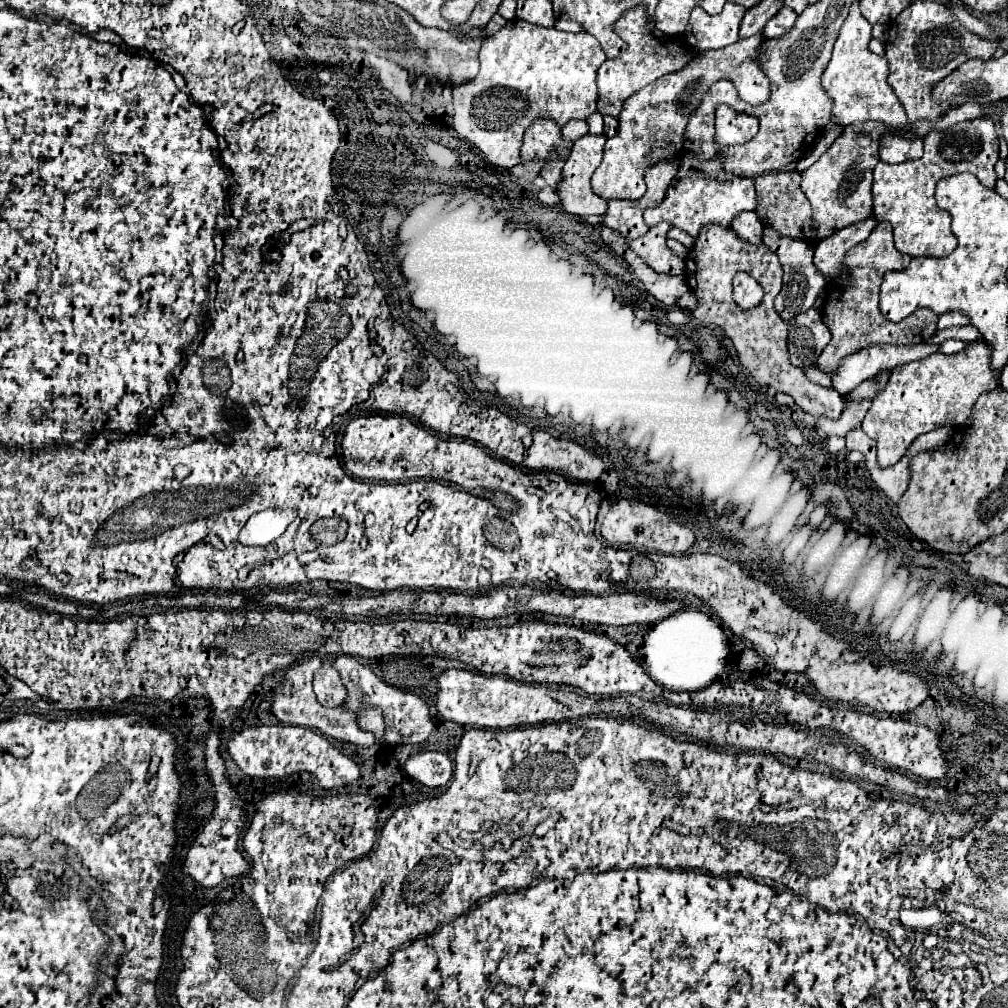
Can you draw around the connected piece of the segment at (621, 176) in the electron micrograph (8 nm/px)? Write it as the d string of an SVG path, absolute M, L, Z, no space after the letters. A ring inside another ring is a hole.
M762 33L752 35L750 39L736 41L726 49L718 51L704 51L694 65L686 65L686 69L678 73L668 73L660 77L650 87L640 89L634 97L626 99L626 105L620 113L620 127L616 137L608 139L604 145L604 159L592 175L592 189L602 199L628 199L636 201L646 193L644 171L658 163L660 159L676 157L682 149L682 133L686 129L686 121L690 113L702 99L702 93L720 79L734 81L740 97L750 105L766 103L770 97L770 81L766 75L758 71L756 57L762 45Z

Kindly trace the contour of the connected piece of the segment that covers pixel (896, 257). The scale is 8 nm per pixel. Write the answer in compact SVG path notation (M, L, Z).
M878 225L870 233L868 239L860 241L856 247L846 251L842 269L826 285L826 297L829 301L826 301L826 305L820 311L824 325L832 333L830 343L824 347L824 351L816 363L816 367L822 373L834 373L846 355L858 353L860 349L866 349L872 345L884 345L884 343L918 345L918 343L928 341L936 333L938 315L930 309L926 309L926 311L918 309L918 313L912 313L908 319L902 319L900 323L884 323L884 315L880 313L878 277L882 277L886 271L906 269L910 259L912 259L910 255L904 255L894 247L892 229L878 229Z

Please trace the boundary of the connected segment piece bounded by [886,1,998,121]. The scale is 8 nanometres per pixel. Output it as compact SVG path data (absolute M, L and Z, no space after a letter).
M916 1L904 9L896 21L888 27L886 59L890 65L888 85L900 99L910 121L938 121L940 115L948 113L952 105L936 101L930 93L932 89L954 69L958 69L968 59L990 59L998 45L992 39L978 37L942 5L930 1Z

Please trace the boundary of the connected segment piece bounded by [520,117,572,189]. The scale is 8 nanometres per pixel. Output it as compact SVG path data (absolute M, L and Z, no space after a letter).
M536 117L524 133L524 145L520 149L520 163L540 161L540 177L556 189L562 181L562 167L570 155L572 141L562 137L562 127L554 119Z

